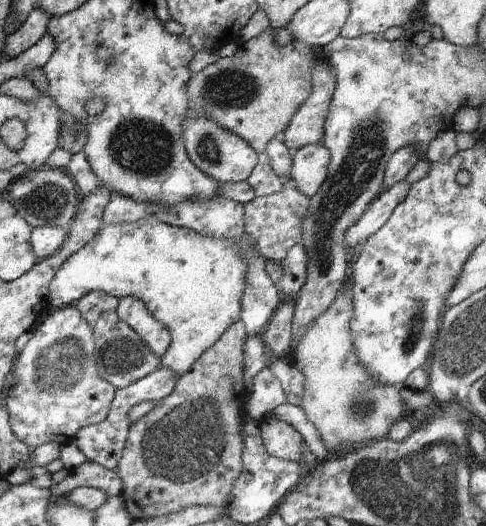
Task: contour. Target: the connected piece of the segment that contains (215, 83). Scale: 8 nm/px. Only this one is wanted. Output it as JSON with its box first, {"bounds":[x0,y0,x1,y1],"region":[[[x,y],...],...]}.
{"bounds":[187,27,322,158],"region":[[[268,27],[257,37],[240,44],[240,48],[233,55],[219,58],[215,63],[204,67],[200,72],[191,76],[187,83],[189,95],[188,109],[195,117],[205,117],[215,121],[221,129],[241,137],[263,158],[267,143],[271,139],[281,136],[289,127],[289,121],[297,113],[297,109],[309,99],[313,89],[311,69],[322,58],[322,47],[307,45],[303,41],[293,40],[287,45],[278,45],[275,41],[275,31]]]}

